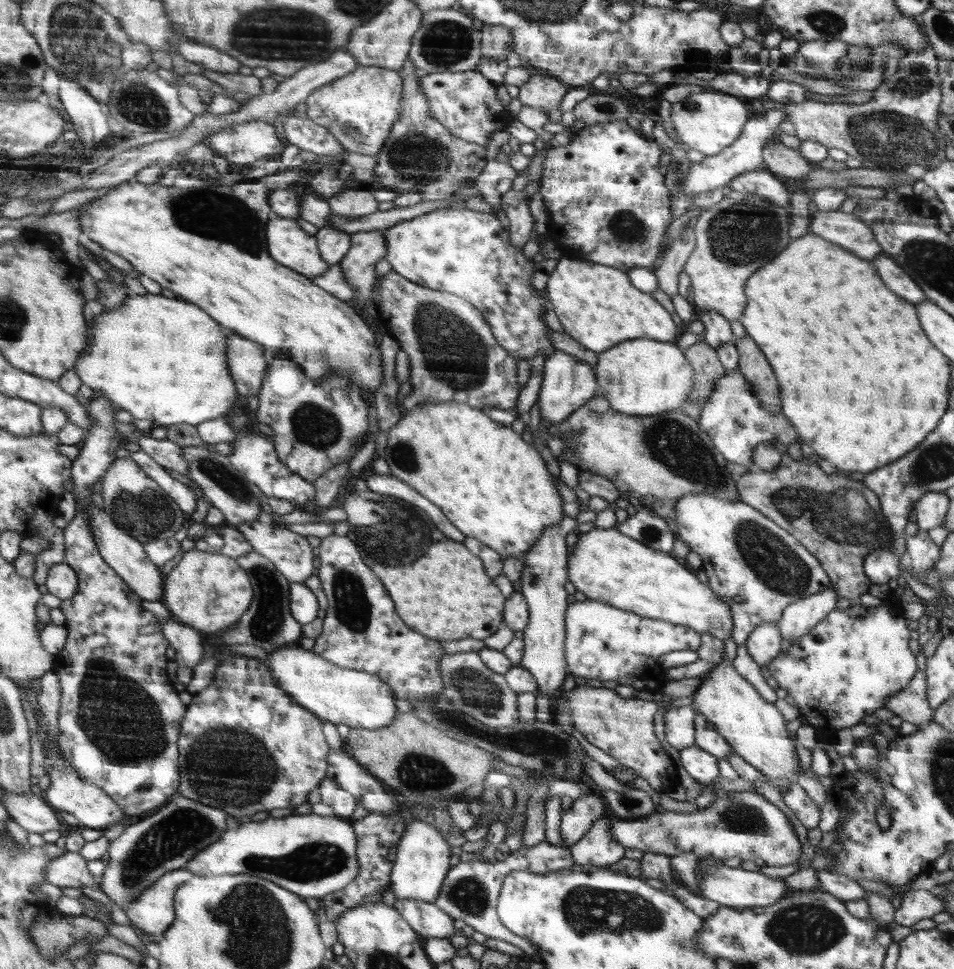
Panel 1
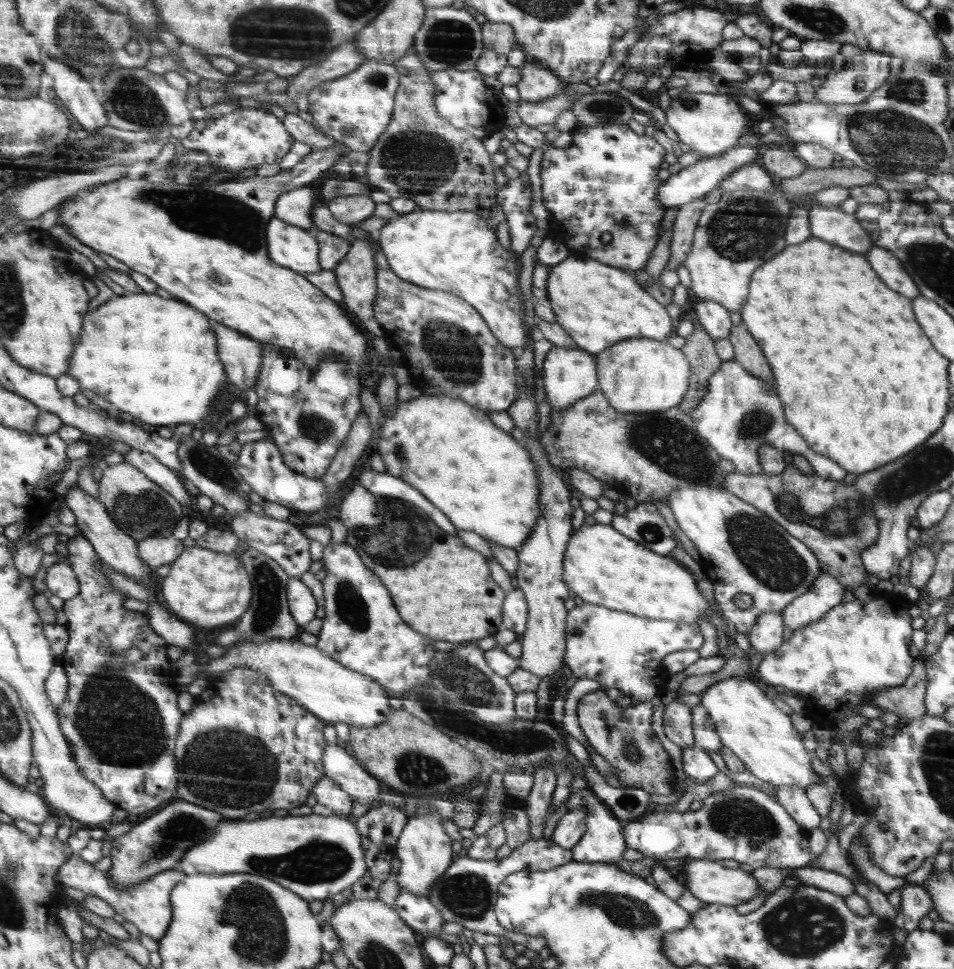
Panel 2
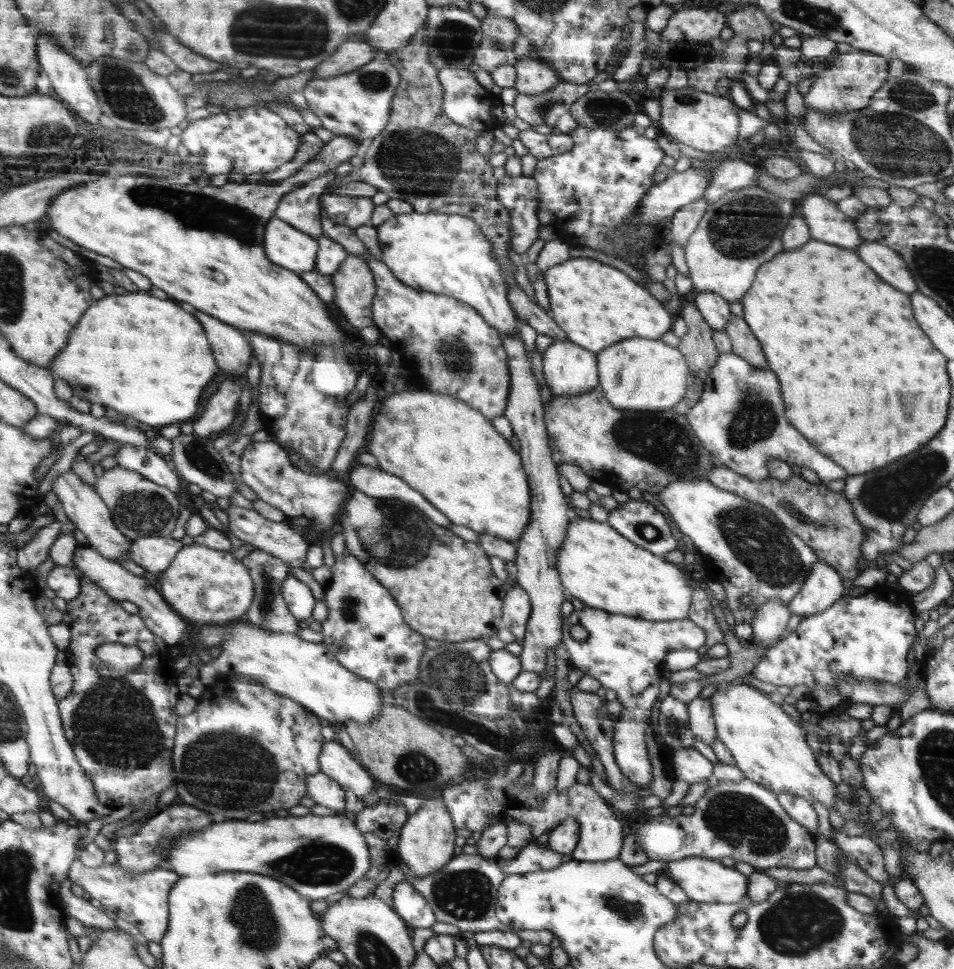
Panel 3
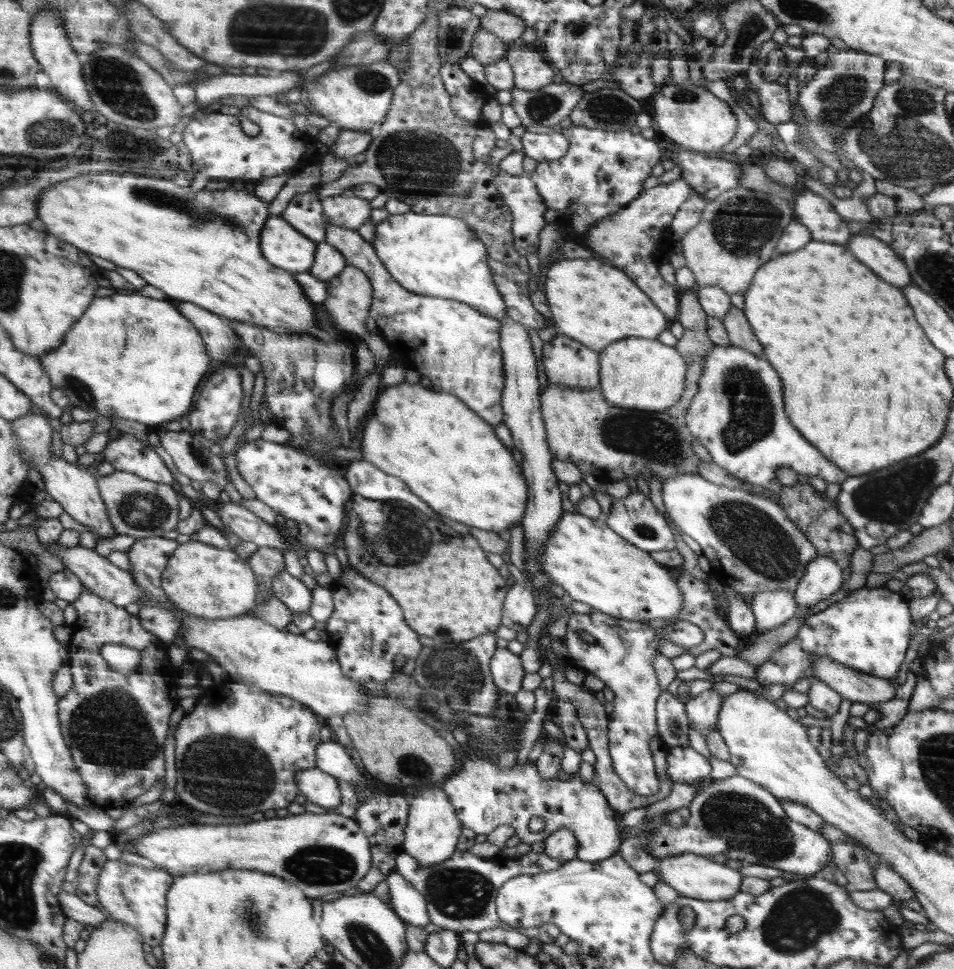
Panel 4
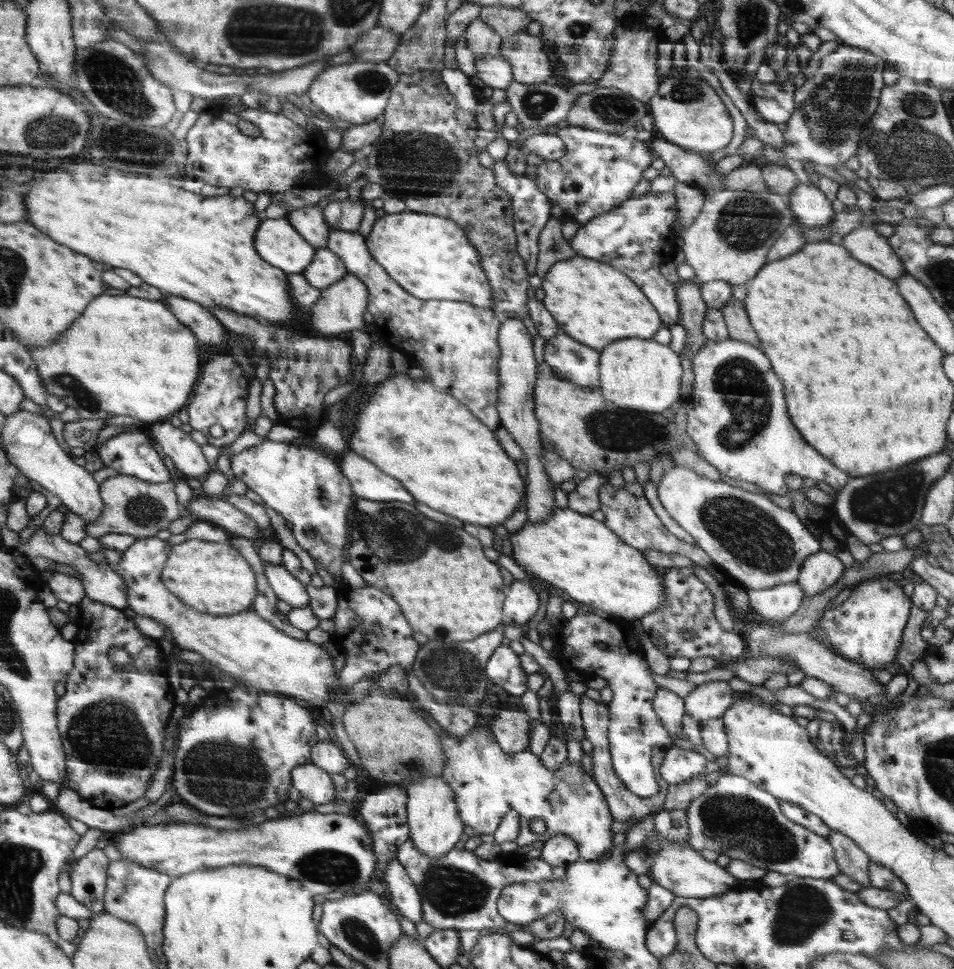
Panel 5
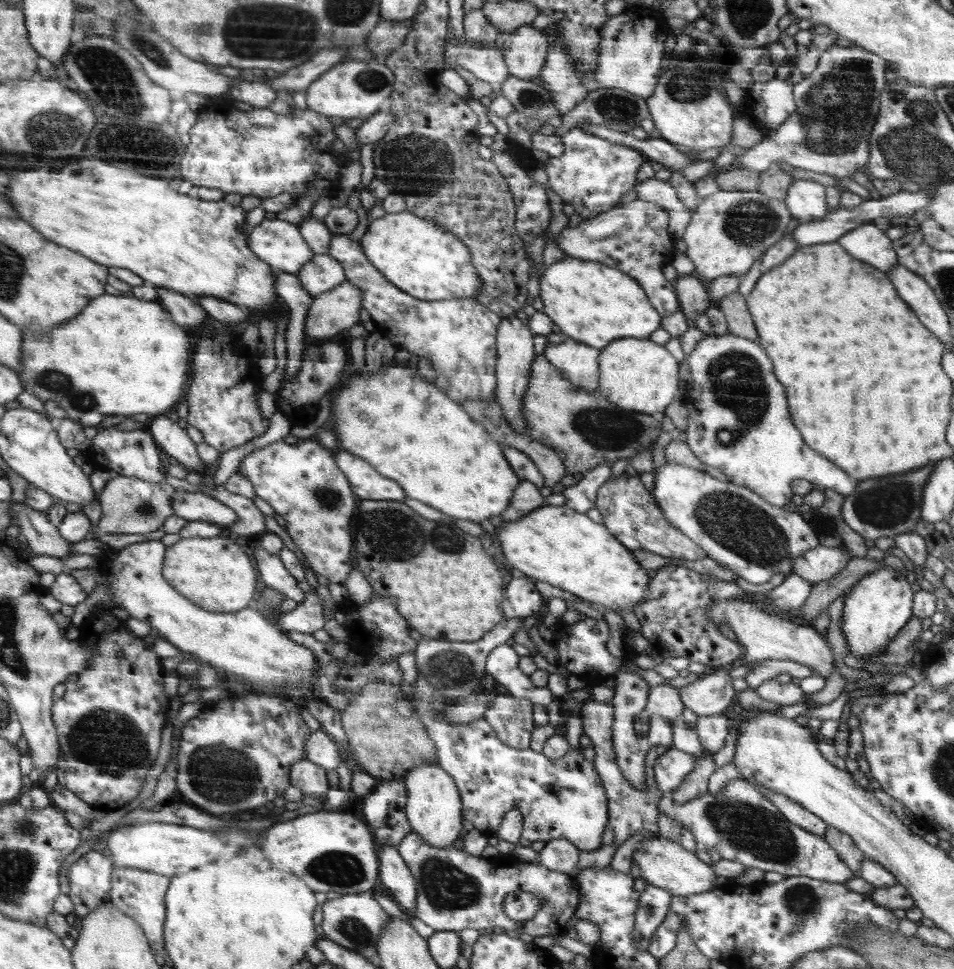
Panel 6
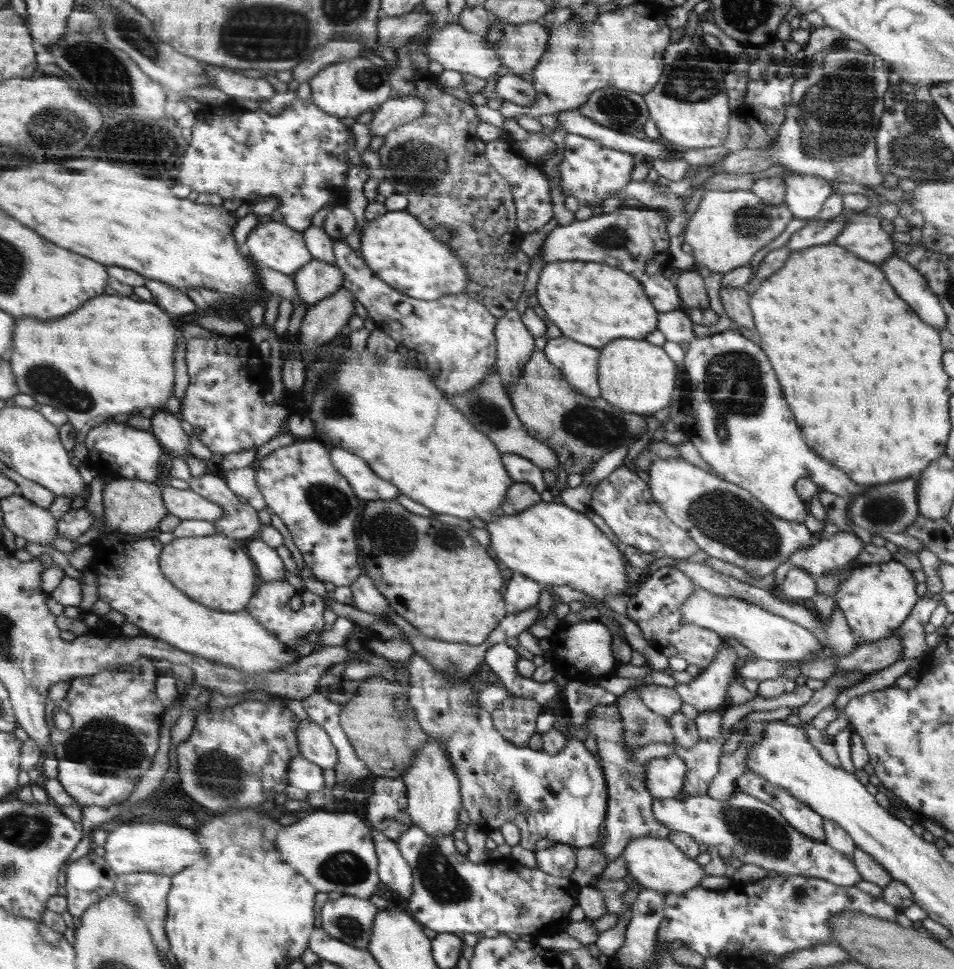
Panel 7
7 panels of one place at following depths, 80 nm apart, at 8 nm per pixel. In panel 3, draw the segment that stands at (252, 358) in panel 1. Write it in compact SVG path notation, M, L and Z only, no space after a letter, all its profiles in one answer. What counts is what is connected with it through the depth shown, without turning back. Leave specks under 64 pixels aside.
M194 309L194 316L202 323L212 356L216 358L218 368L223 370L225 375L246 379L246 370L250 360L252 360L252 348L245 332L241 332L237 327L226 324L221 320Z

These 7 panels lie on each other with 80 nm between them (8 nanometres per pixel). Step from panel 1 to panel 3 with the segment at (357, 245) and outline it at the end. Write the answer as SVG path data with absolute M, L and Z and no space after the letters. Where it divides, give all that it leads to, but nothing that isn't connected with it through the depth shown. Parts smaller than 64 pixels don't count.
M349 255L331 277L335 288L334 303L342 318L361 330L375 326L373 300L377 285L367 260L360 255Z

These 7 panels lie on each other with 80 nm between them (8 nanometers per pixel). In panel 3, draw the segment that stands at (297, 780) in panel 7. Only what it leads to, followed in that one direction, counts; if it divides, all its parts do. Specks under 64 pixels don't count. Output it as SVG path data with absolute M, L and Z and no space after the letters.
M322 771L307 776L309 795L315 804L328 806L332 810L342 810L338 813L346 813L345 790L333 779Z

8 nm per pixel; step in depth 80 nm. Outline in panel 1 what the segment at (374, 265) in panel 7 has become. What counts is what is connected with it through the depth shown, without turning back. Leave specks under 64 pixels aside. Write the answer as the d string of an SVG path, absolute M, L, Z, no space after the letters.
M436 209L424 216L403 220L385 229L384 236L388 248L385 259L392 265L394 273L400 273L408 280L426 288L449 292L470 301L470 304L481 309L497 344L515 359L531 362L541 352L555 351L548 340L549 327L542 319L549 302L546 296L536 294L534 298L534 287L531 283L531 276L535 272L534 262L526 260L526 256L522 254L522 247L511 243L509 231L502 227L495 214L466 209Z

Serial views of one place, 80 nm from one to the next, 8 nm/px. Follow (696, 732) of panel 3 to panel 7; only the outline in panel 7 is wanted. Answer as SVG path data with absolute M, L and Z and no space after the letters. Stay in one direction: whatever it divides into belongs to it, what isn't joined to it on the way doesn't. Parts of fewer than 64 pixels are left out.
M723 640L714 660L691 682L675 686L676 694L700 713L724 706L728 686L733 679L738 679L734 671L736 660L736 650Z

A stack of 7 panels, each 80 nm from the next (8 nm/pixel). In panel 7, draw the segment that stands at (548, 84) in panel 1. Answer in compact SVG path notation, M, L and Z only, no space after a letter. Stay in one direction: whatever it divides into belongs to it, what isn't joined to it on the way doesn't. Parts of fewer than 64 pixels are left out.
M493 14L487 15L491 22L487 36L484 41L488 46L493 48L493 51L499 56L501 65L514 75L529 77L534 72L534 66L538 65L541 56L547 50L549 40L548 32L540 26L540 21L524 23L524 24L506 24L500 22Z

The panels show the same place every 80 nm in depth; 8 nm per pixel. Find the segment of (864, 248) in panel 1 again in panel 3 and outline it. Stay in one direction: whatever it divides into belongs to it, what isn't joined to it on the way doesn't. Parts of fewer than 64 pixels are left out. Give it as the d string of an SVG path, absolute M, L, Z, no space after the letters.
M819 193L808 194L798 200L798 210L809 225L809 231L814 234L812 238L850 250L861 246L864 238L854 226L854 220L840 212L832 202L824 200Z

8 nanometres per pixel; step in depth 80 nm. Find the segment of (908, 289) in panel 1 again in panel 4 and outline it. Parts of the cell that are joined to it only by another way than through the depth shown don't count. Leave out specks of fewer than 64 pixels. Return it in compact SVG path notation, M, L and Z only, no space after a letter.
M855 233L850 237L848 248L854 252L854 256L858 256L858 260L870 264L874 272L882 272L882 276L886 276L890 284L898 284L898 288L904 288L913 283L909 267L901 255L872 233Z

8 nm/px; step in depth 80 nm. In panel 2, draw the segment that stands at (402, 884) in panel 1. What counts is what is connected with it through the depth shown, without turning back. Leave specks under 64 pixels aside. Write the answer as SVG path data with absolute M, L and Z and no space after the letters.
M428 813L409 818L401 839L398 840L397 861L400 862L400 869L396 876L399 890L407 890L416 896L428 897L433 883L449 870L452 863L452 840L444 834L438 814L434 816Z

